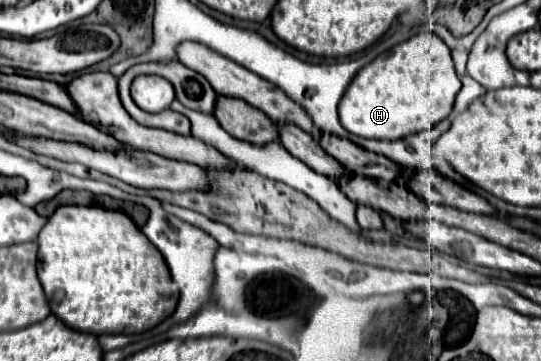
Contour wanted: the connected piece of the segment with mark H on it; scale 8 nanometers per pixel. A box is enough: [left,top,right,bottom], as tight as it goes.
[338,32,460,140]

